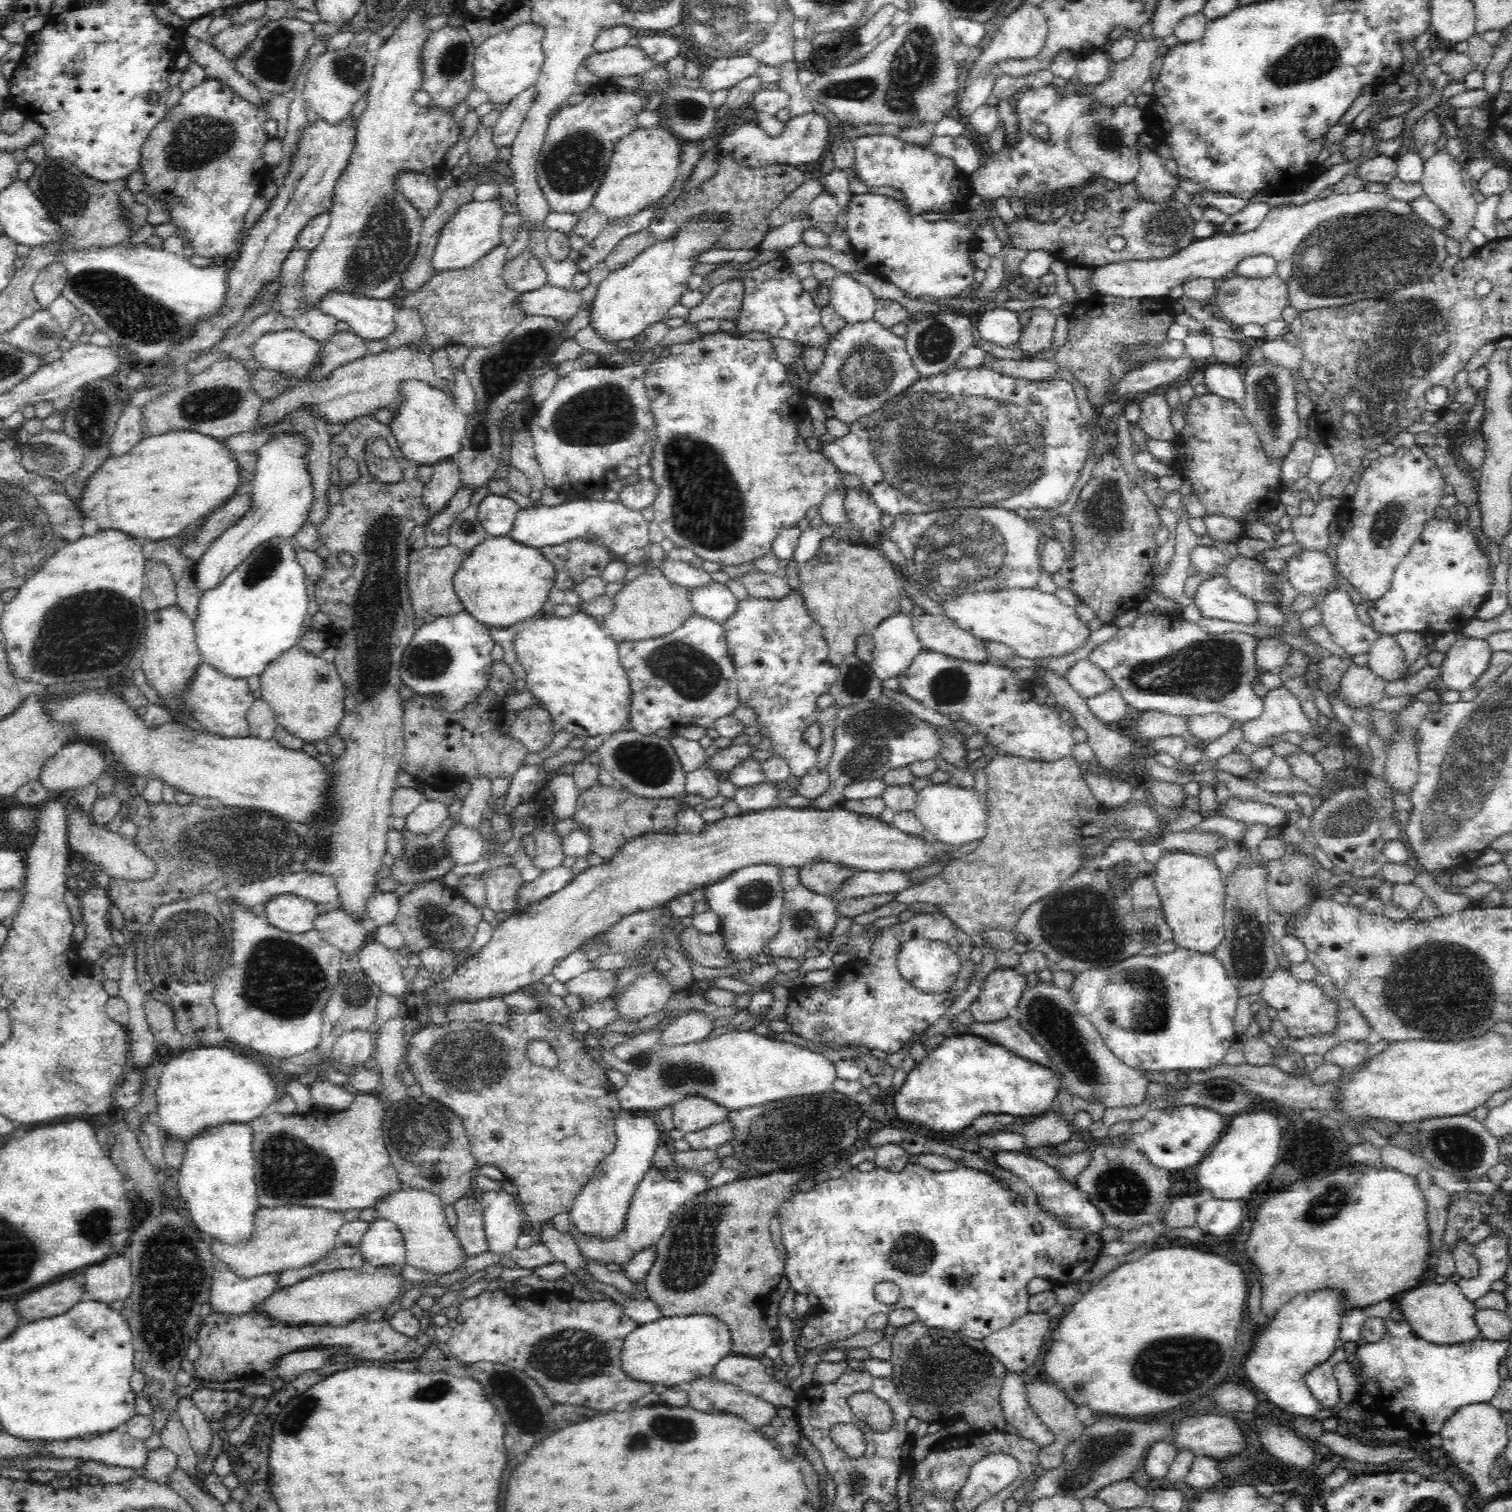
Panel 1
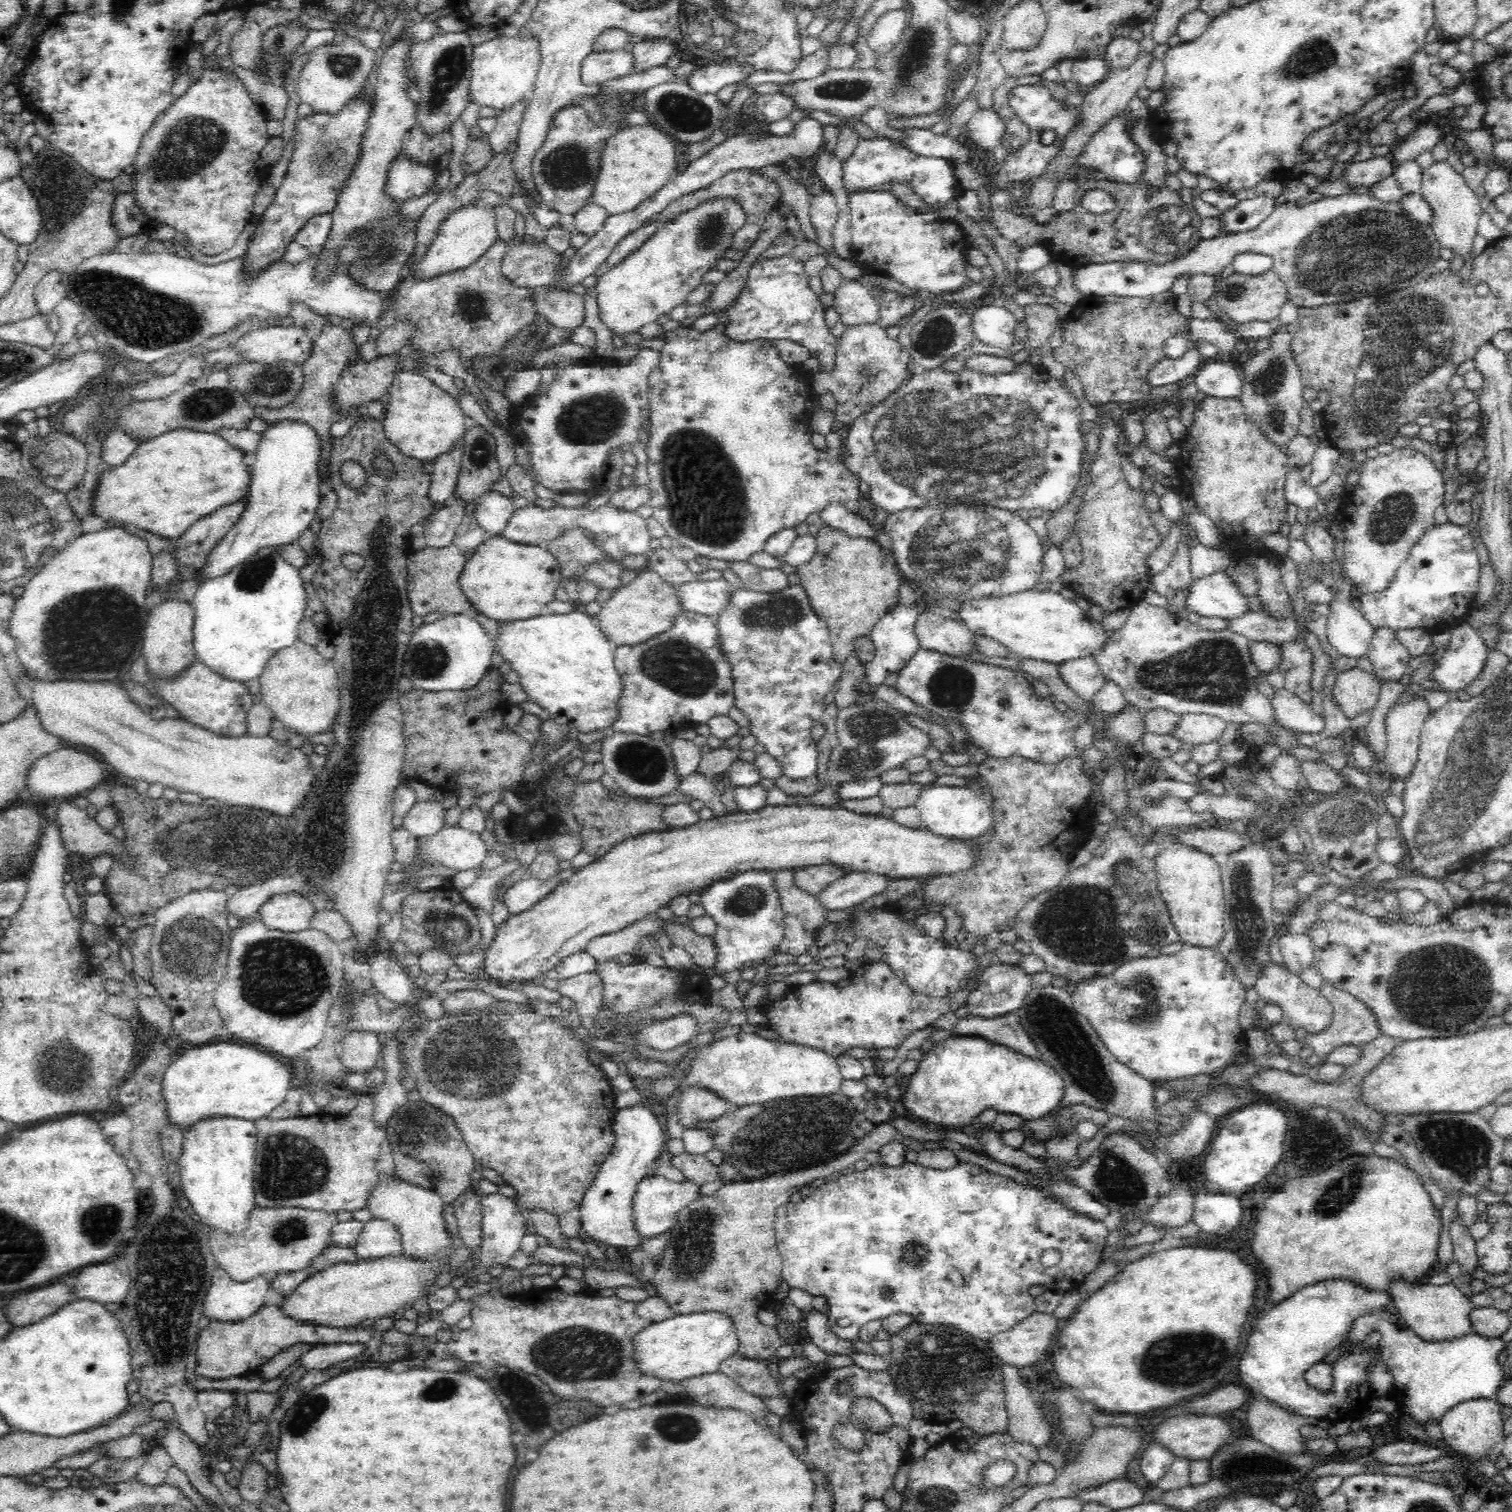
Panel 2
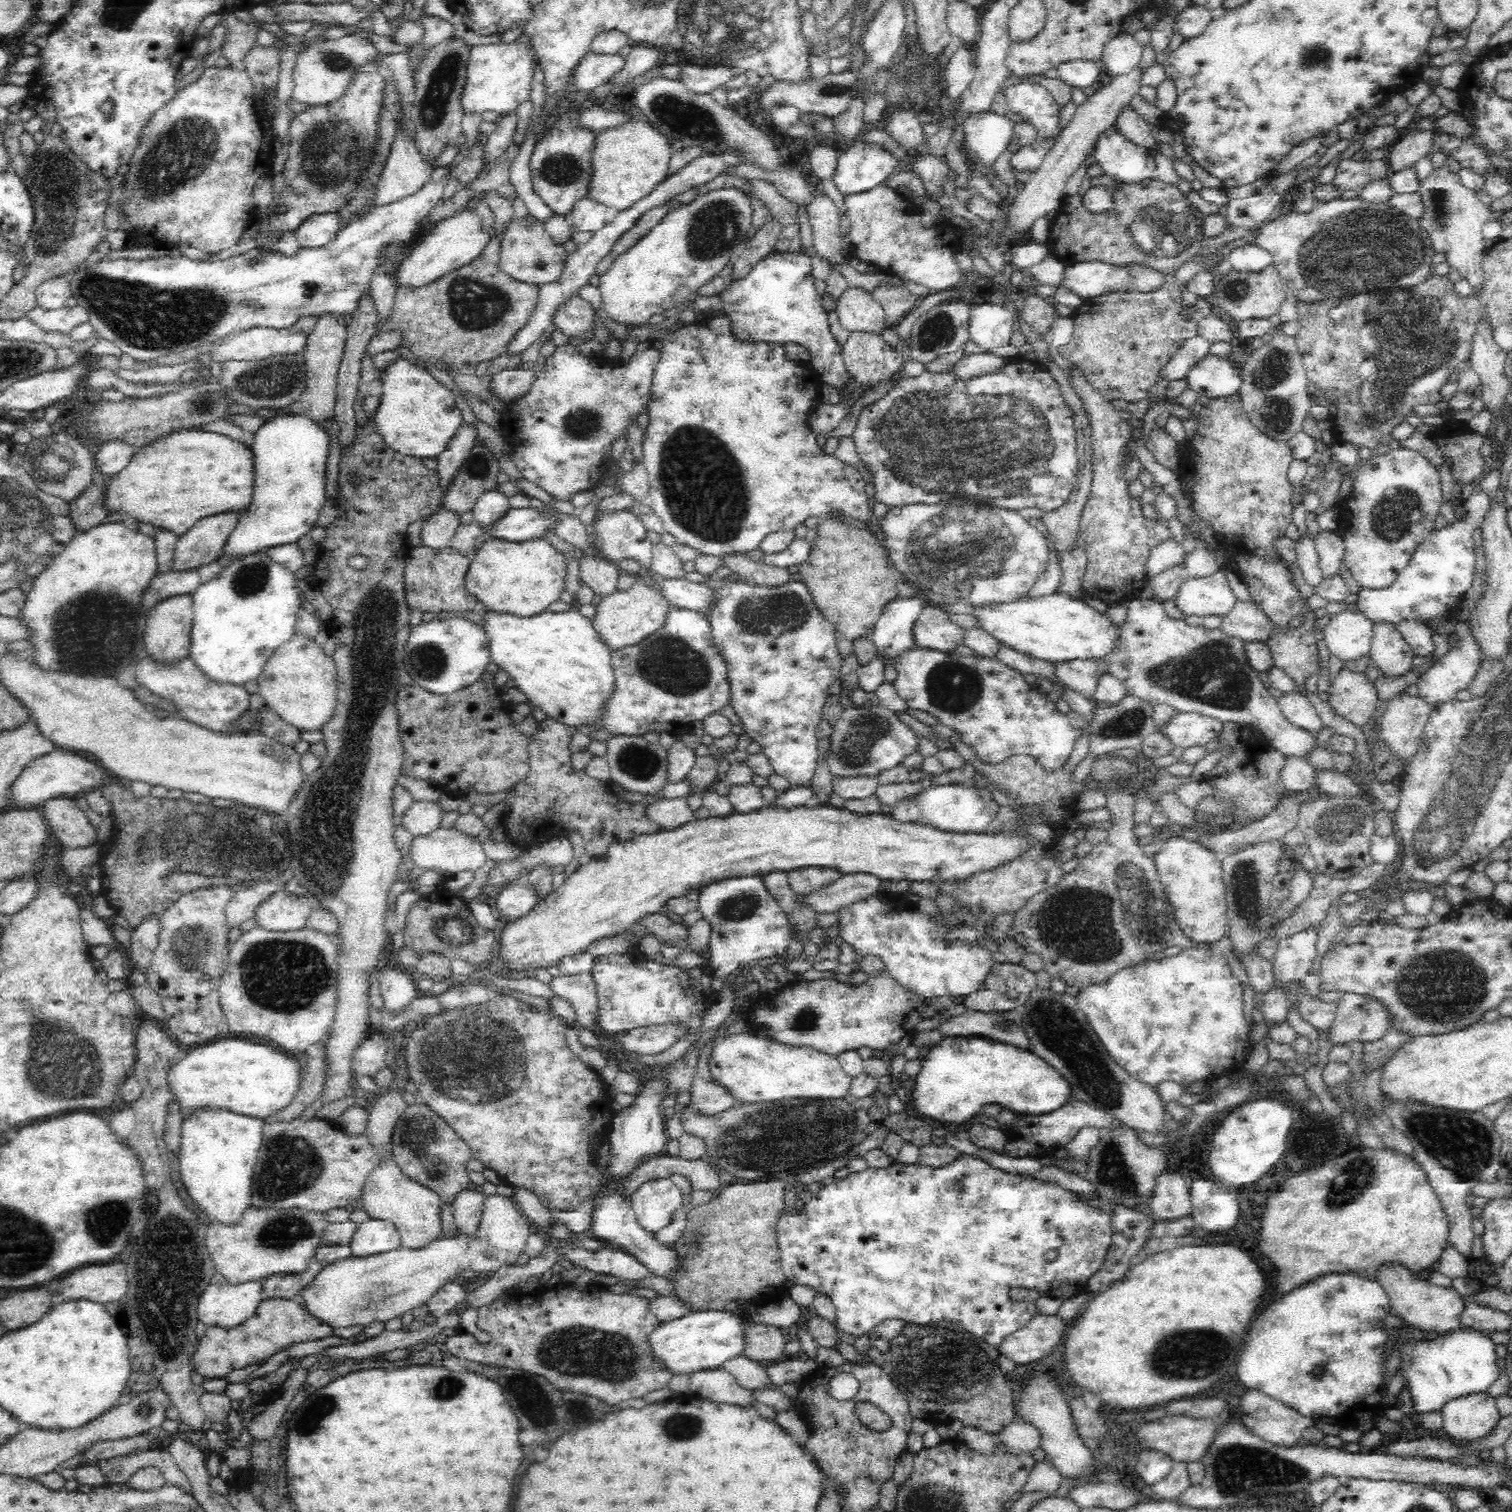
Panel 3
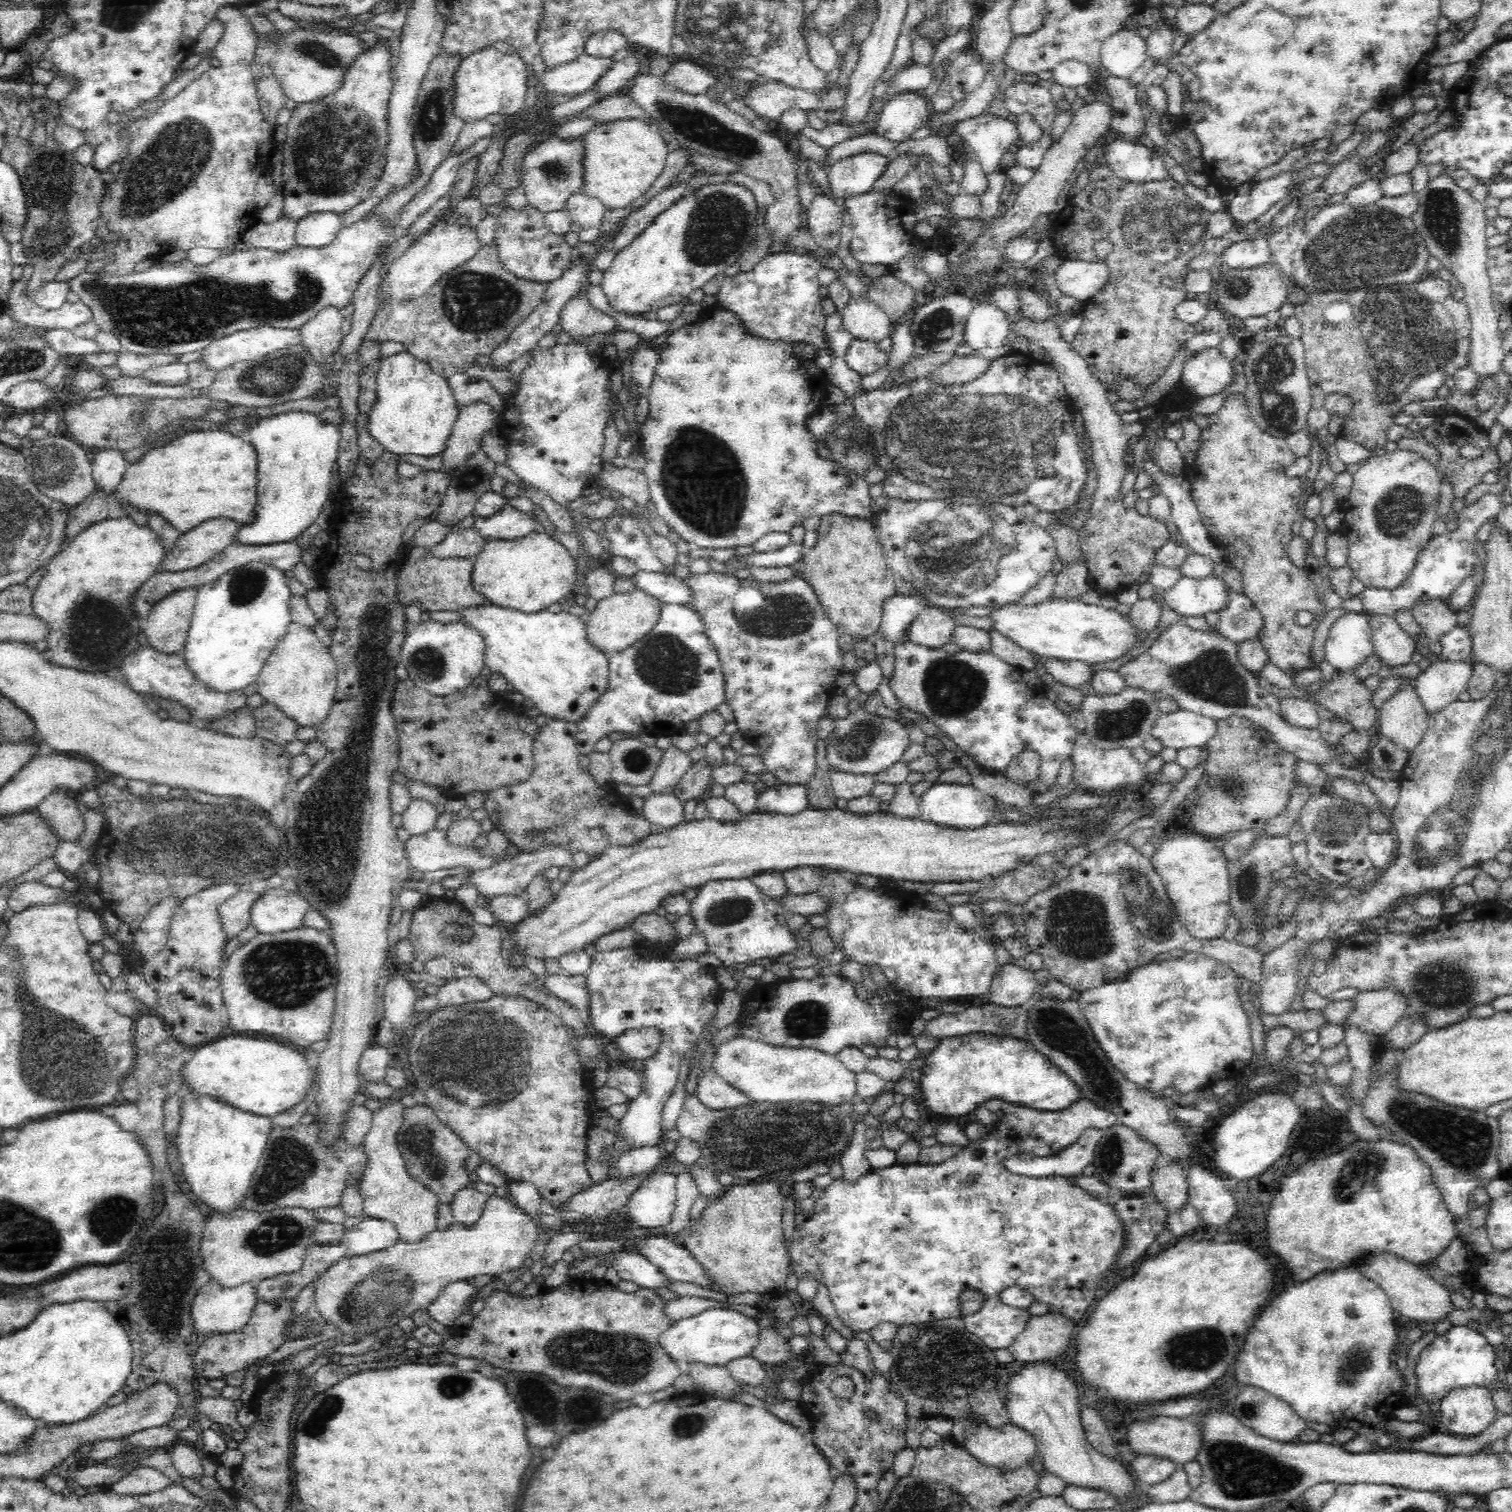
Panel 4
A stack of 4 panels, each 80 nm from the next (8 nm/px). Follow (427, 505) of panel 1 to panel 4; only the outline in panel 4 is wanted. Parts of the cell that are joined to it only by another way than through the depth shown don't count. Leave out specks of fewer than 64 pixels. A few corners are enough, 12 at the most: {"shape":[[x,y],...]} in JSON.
{"shape":[[481,402],[461,407],[442,471],[453,473],[480,449],[502,414]]}

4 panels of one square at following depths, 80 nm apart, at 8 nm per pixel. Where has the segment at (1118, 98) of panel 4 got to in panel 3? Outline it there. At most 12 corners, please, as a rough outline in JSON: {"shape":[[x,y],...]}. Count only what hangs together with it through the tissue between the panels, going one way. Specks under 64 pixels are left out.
{"shape":[[1122,108],[1114,125],[1134,144],[1156,156],[1153,126],[1134,111]]}

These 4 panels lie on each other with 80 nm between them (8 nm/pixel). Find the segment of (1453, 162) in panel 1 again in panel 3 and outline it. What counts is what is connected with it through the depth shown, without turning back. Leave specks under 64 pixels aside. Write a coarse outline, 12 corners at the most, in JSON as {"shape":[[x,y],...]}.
{"shape":[[1447,163],[1421,180],[1420,224],[1437,253],[1483,285],[1494,214]]}

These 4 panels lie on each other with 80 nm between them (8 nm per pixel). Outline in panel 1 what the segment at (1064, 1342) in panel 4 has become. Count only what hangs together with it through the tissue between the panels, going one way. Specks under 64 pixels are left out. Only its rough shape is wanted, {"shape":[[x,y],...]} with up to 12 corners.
{"shape":[[1026,1313],[981,1341],[1010,1374],[1038,1364],[1046,1313]]}

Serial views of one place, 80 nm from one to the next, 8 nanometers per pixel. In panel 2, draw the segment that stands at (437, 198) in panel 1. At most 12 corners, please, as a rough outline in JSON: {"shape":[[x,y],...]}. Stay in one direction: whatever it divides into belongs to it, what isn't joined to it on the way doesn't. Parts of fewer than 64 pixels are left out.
{"shape":[[400,156],[387,192],[398,203],[432,195],[437,172]]}

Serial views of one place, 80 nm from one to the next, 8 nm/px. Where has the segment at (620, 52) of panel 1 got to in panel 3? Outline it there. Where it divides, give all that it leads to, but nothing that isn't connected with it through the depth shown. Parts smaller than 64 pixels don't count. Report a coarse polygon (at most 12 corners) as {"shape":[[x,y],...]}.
{"shape":[[591,50],[578,62],[576,89],[591,91],[622,72],[622,54]]}

